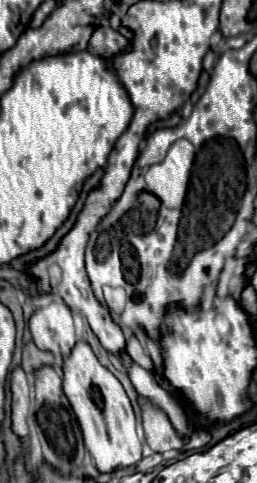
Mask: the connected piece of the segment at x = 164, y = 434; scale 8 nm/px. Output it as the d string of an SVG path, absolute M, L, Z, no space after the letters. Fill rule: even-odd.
M139 397L139 403L141 403L141 409L143 409L143 429L145 429L147 445L157 453L181 449L183 437L173 429L165 411L151 405L151 401L143 399L143 397Z

